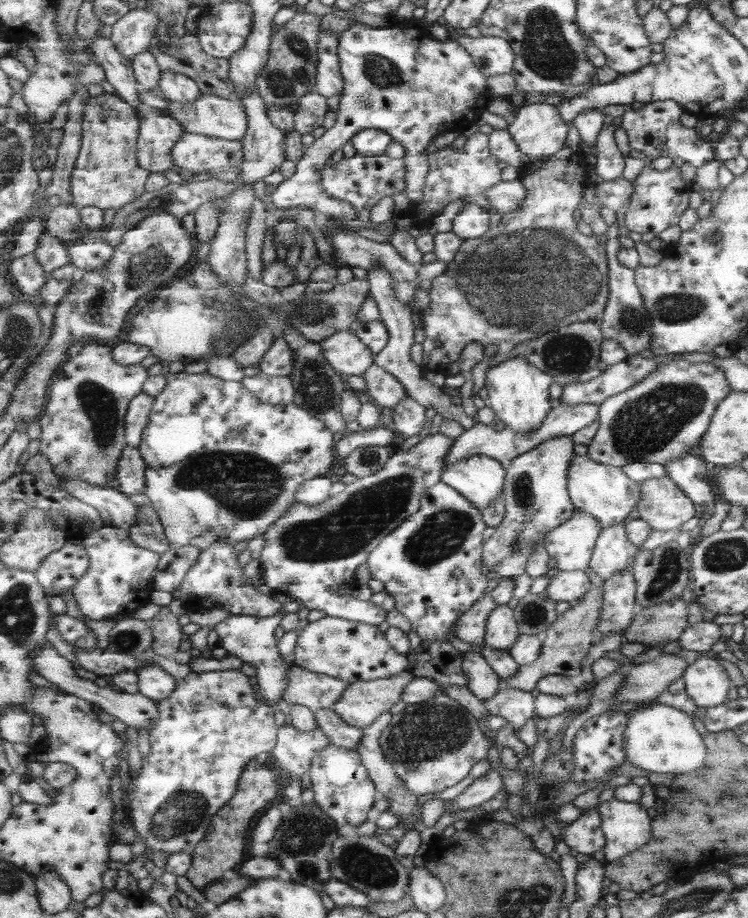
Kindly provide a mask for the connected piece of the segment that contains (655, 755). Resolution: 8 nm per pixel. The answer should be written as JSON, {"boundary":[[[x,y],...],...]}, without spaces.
{"boundary":[[[653,703],[630,712],[630,719],[625,729],[625,753],[635,766],[649,773],[685,774],[697,771],[706,762],[707,748],[702,736],[695,731],[691,715],[683,710]]]}

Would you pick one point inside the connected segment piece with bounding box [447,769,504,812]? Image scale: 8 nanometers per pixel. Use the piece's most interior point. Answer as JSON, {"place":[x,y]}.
{"place":[485,788]}

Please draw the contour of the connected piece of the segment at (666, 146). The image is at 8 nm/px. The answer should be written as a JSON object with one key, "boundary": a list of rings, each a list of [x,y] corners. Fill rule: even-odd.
{"boundary":[[[660,100],[644,103],[644,107],[633,110],[631,105],[625,106],[622,117],[622,126],[628,135],[630,148],[640,150],[647,156],[649,162],[659,156],[669,158],[681,158],[684,162],[689,162],[693,168],[697,168],[714,158],[714,150],[703,137],[699,136],[695,127],[683,126],[681,114],[685,112],[685,107],[675,100]]]}

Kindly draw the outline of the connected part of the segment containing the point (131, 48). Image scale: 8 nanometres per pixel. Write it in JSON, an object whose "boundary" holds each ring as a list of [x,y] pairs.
{"boundary":[[[133,7],[121,20],[109,27],[109,36],[114,40],[119,52],[122,52],[129,62],[133,62],[135,56],[150,50],[159,23],[156,12]]]}

